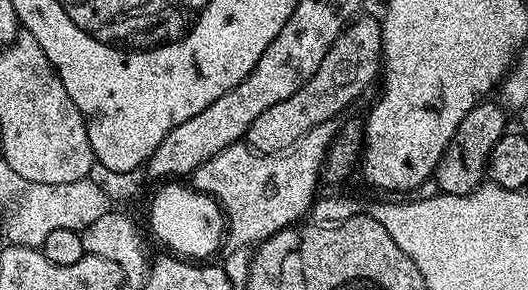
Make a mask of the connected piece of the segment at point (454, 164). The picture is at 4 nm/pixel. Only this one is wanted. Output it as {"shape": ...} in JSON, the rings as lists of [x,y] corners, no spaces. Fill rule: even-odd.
{"shape":[[[490,99],[479,100],[478,104],[472,107],[472,111],[464,115],[454,136],[453,144],[438,160],[438,165],[434,169],[433,180],[438,181],[437,188],[441,192],[464,195],[483,184],[492,147],[502,138],[502,134],[507,132],[506,116],[508,116],[507,110],[501,104],[493,105]],[[458,145],[462,145],[462,149]]]}

